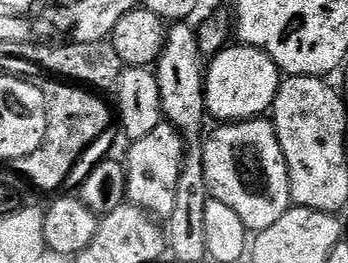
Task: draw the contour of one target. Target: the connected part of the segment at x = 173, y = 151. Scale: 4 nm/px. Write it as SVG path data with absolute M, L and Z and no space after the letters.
M162 122L147 134L147 138L139 138L128 145L129 153L123 156L126 170L126 201L141 208L154 218L167 218L175 210L175 186L179 186L179 174L185 165L185 150L187 141L172 124Z

